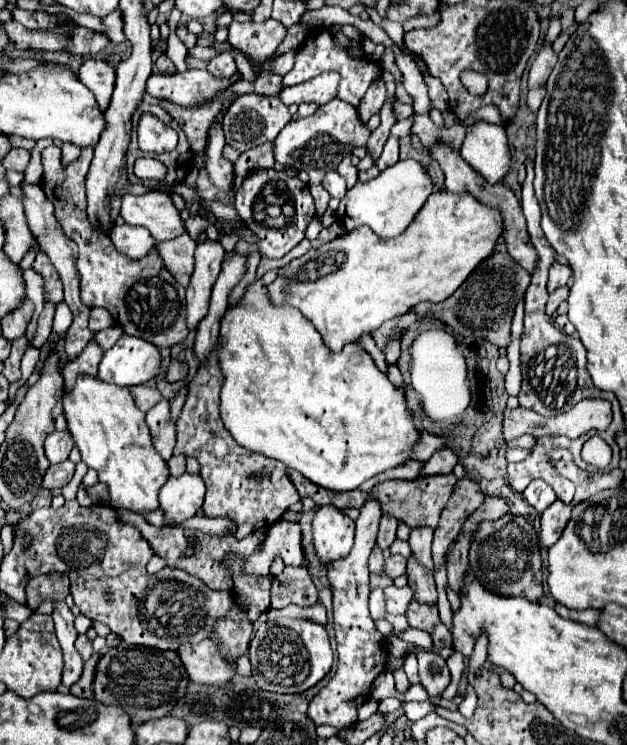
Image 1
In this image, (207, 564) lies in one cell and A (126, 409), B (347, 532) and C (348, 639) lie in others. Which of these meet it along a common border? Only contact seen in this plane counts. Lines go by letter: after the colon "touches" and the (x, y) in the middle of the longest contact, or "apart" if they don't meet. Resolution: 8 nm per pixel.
A: touches (130, 511)
B: apart
C: apart

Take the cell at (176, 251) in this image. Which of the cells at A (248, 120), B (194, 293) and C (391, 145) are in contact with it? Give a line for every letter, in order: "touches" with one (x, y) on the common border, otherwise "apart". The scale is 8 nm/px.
A: apart
B: touches (193, 265)
C: apart

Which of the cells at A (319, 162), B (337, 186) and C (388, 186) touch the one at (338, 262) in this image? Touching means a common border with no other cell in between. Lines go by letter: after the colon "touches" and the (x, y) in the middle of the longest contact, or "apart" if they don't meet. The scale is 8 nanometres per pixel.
A: apart
B: apart
C: touches (398, 234)

